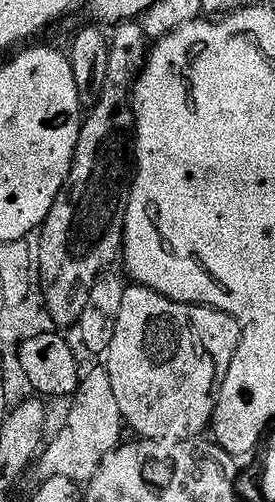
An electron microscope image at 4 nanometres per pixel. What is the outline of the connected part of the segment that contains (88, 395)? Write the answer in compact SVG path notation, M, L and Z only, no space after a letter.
M98 367L79 380L72 404L74 406L71 407L62 430L55 437L53 434L49 438L41 454L40 464L37 466L39 478L63 477L76 483L89 483L94 477L93 463L104 459L123 440L124 422L120 407L116 404L116 395L112 392L112 379L105 367Z

